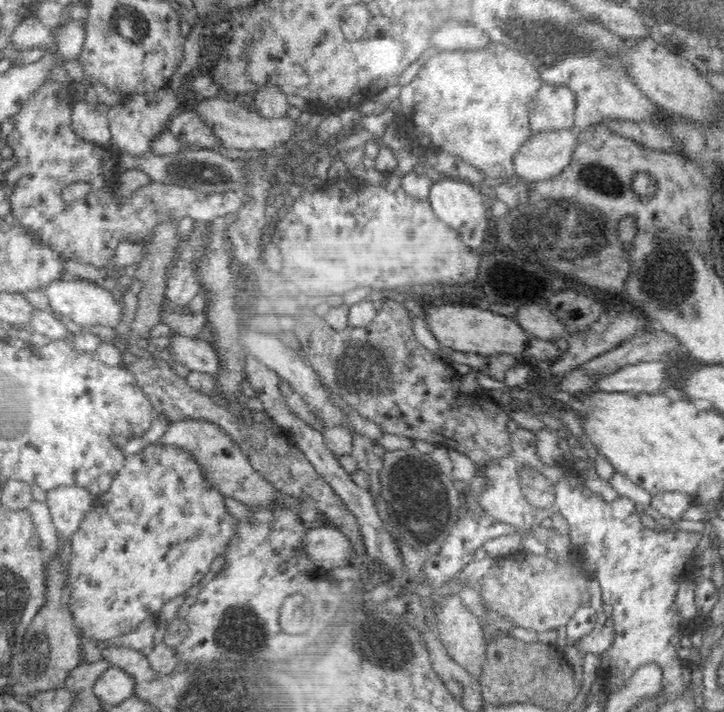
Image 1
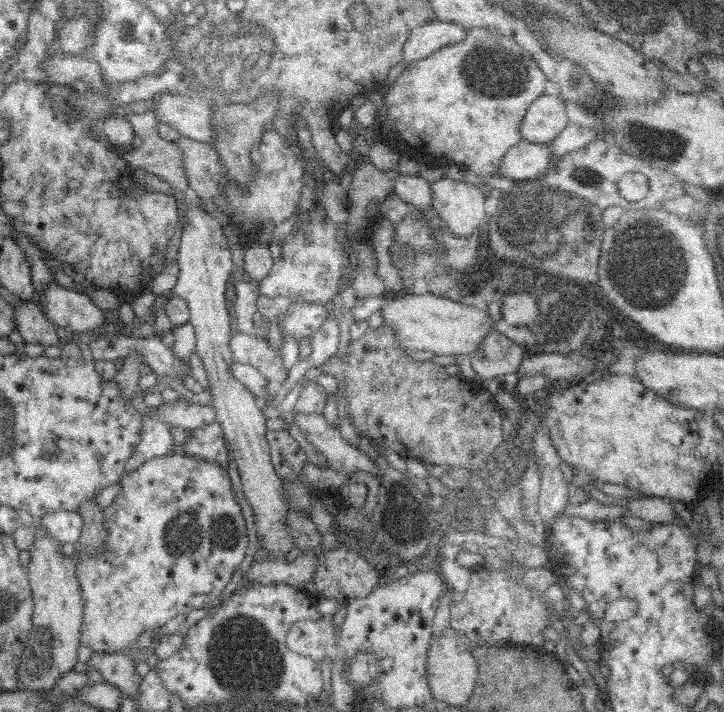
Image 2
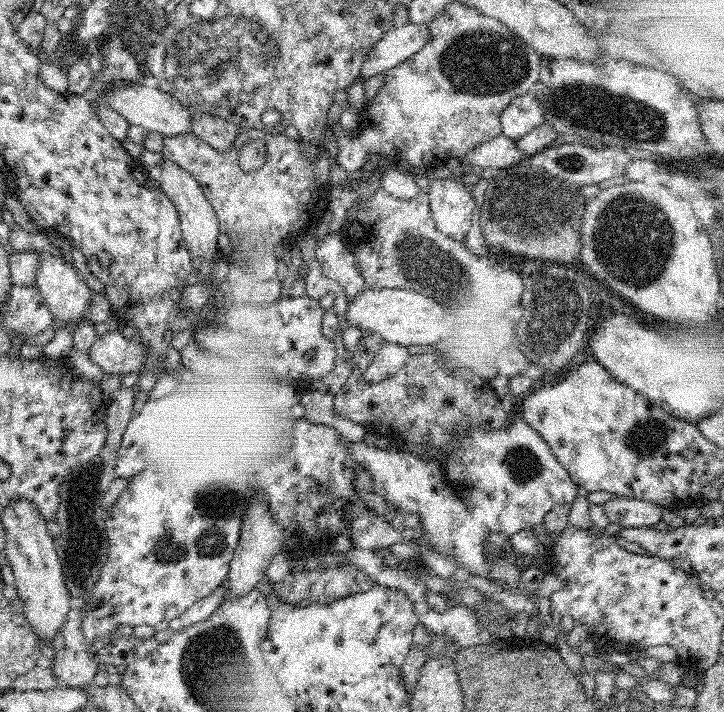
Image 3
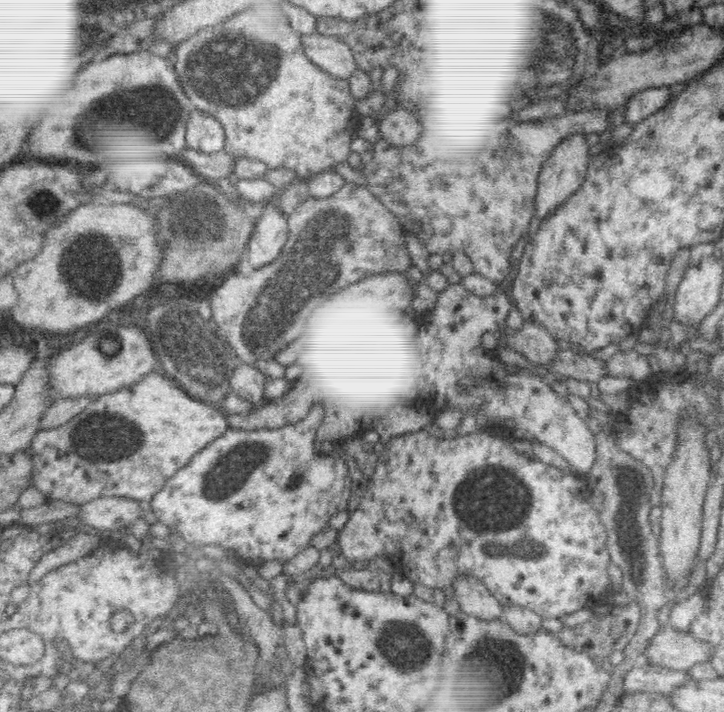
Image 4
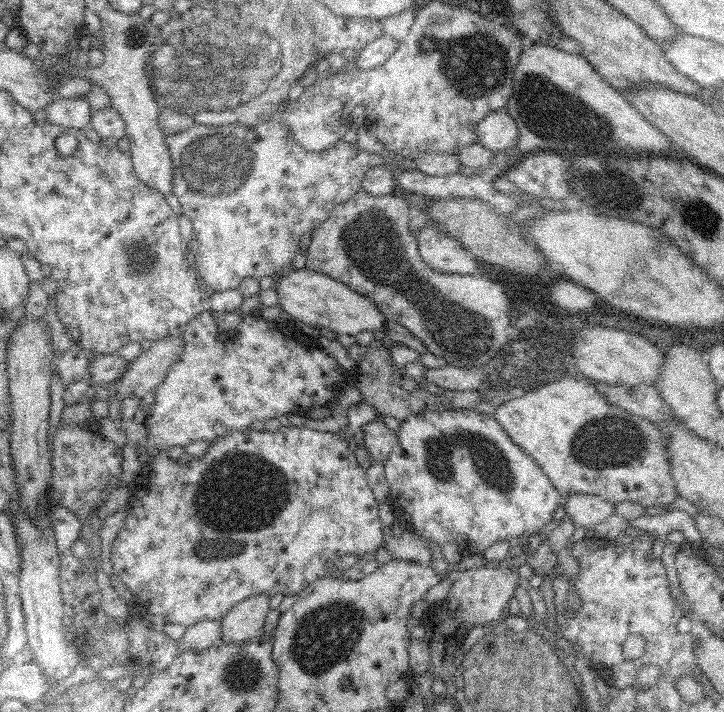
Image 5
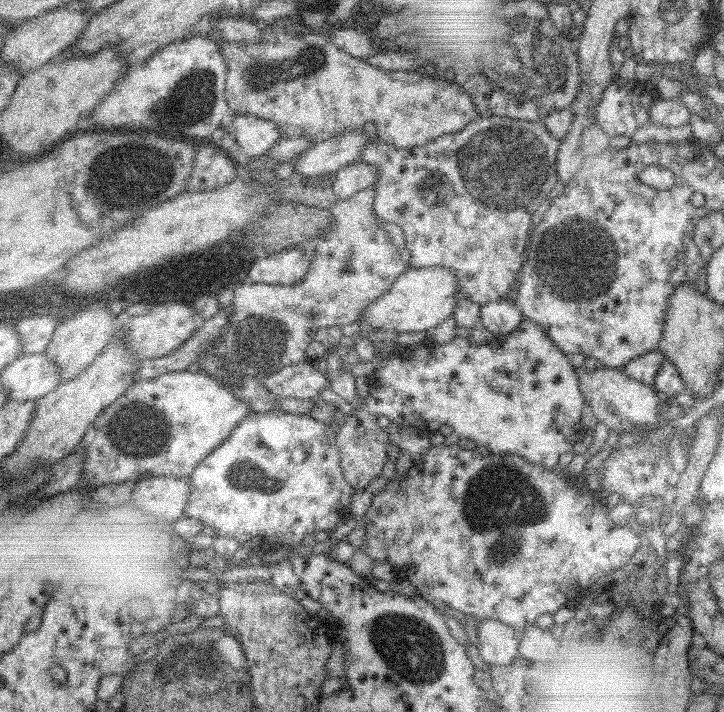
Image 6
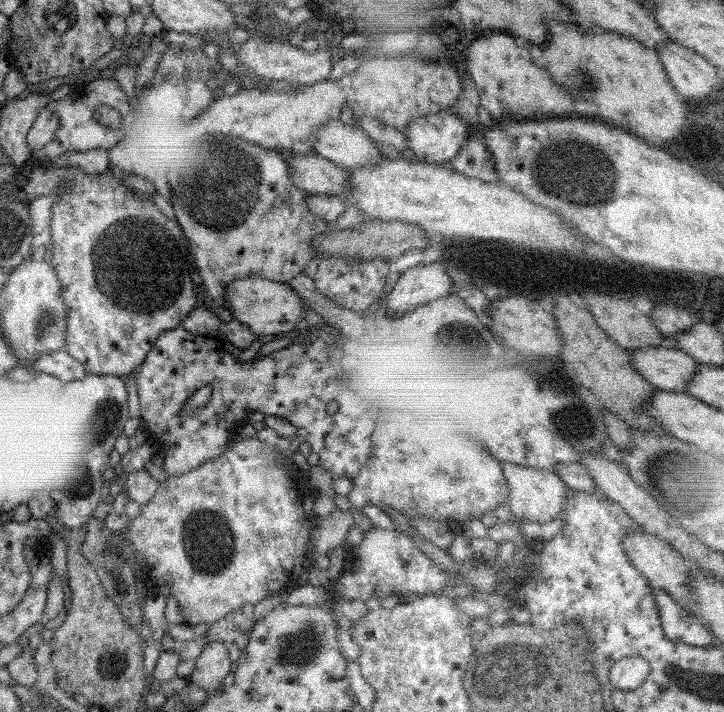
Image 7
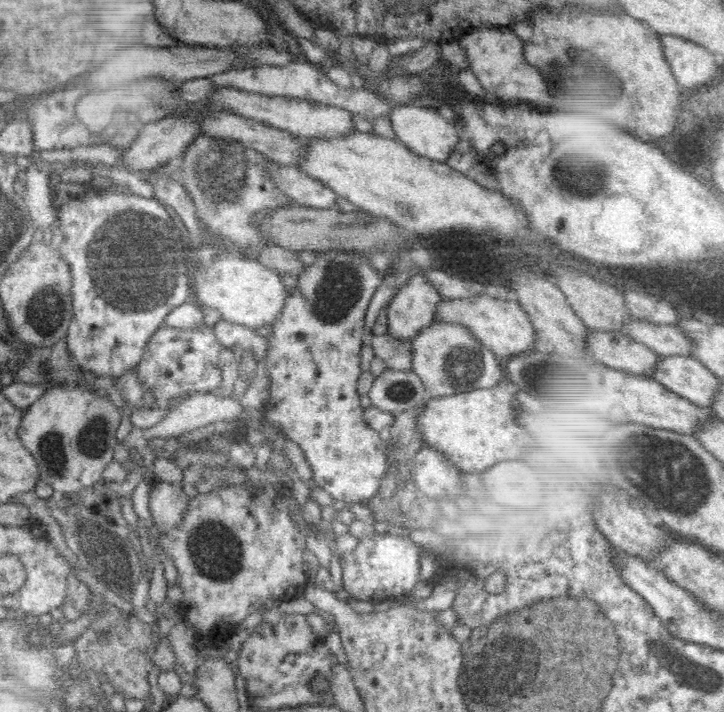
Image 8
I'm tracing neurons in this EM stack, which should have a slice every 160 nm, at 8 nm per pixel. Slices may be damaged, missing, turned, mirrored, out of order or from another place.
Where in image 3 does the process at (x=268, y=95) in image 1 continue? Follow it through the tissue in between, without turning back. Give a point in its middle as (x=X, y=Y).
(x=219, y=134)

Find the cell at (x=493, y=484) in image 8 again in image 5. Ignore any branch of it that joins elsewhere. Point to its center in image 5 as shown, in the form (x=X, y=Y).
(x=586, y=511)

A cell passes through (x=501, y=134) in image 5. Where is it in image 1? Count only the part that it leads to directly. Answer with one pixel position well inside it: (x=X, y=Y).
(x=553, y=108)

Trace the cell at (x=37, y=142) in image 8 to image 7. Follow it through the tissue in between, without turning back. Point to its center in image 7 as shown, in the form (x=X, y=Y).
(x=78, y=132)

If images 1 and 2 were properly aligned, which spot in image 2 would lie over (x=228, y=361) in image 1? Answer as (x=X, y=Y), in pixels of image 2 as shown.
(x=225, y=375)

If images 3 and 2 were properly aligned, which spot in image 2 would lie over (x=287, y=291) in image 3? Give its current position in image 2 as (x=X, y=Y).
(x=287, y=289)

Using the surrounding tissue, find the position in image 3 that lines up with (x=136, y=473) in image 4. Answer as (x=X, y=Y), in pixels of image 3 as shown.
(x=597, y=471)

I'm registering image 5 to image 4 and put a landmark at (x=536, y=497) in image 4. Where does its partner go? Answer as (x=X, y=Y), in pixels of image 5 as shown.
(x=196, y=493)

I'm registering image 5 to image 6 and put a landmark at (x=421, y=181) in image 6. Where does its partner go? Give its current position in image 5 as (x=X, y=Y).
(x=296, y=180)

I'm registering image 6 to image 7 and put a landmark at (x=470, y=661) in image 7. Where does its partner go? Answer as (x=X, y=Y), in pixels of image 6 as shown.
(x=249, y=657)

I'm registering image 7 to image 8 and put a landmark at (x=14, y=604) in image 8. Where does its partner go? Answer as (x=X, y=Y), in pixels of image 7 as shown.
(x=15, y=611)

